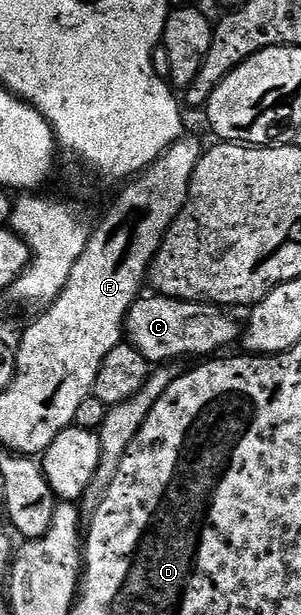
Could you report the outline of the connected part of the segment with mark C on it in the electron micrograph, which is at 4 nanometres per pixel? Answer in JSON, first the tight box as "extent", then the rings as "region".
{"extent":[124,297,241,364],"region":[[[151,297],[137,298],[124,321],[127,341],[150,364],[172,364],[168,362],[176,362],[179,358],[204,360],[219,355],[216,354],[219,350],[241,337],[241,323],[236,323],[227,309],[206,302]]]}

